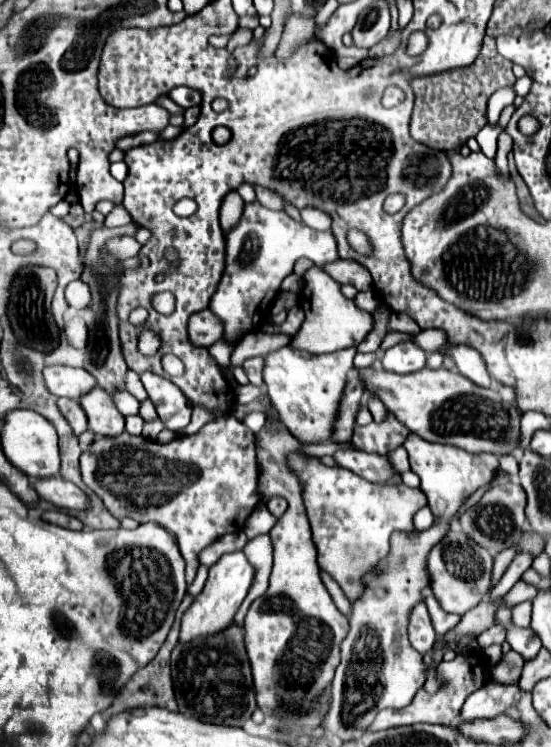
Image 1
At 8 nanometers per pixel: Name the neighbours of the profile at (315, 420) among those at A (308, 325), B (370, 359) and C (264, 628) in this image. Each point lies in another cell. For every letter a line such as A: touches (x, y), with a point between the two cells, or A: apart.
A: touches (320, 353)
B: touches (353, 359)
C: touches (298, 439)

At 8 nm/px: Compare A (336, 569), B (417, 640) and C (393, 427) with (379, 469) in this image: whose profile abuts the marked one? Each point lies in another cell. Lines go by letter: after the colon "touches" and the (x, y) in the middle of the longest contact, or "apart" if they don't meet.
A: touches (358, 475)
B: apart
C: touches (369, 453)

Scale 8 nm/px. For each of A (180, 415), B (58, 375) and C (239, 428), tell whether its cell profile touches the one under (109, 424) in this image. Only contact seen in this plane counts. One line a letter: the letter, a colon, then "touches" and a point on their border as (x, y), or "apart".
A: apart
B: touches (87, 391)
C: touches (109, 436)

